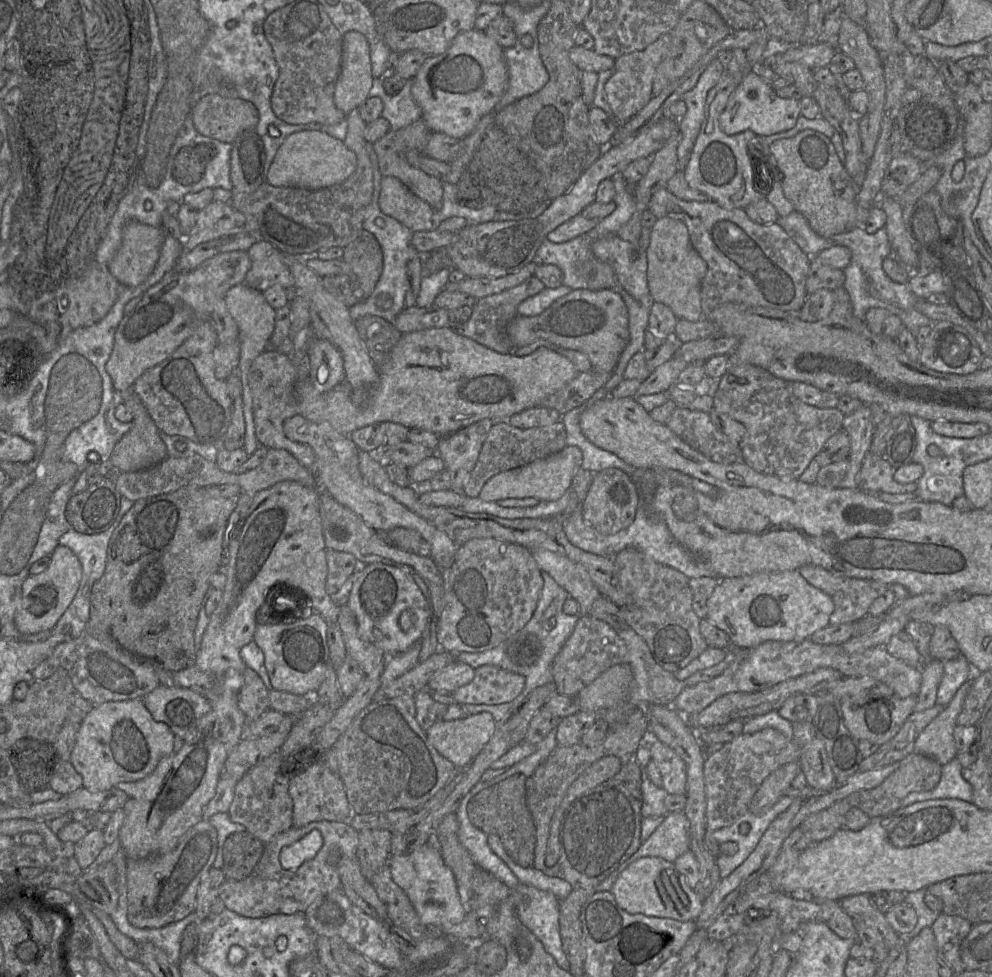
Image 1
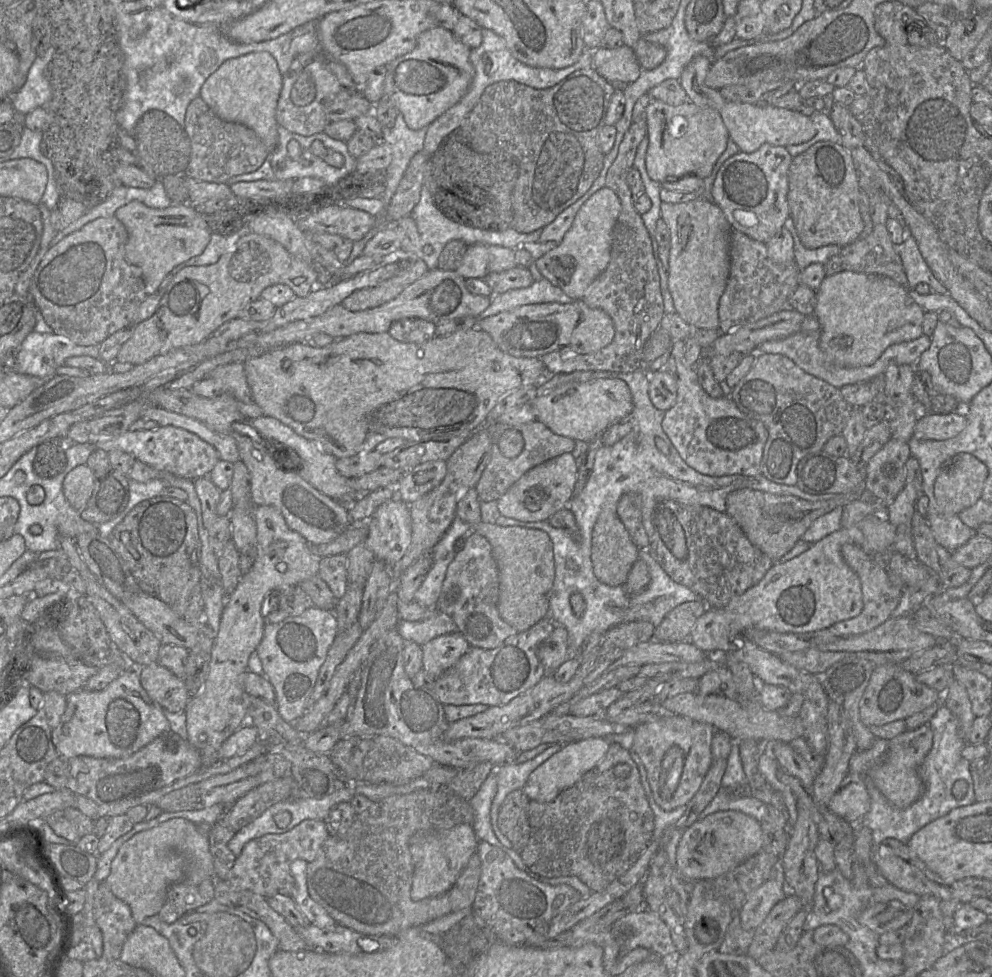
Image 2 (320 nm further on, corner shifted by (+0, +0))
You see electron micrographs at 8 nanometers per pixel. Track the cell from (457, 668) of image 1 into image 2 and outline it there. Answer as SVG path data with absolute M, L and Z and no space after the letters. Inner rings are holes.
M460 632L435 637L422 646L423 669L438 678L451 669L470 647Z

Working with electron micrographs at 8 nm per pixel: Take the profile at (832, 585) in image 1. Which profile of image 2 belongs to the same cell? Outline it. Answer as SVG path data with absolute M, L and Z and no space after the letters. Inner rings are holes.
M846 543L841 547L841 555L860 579L863 609L856 617L838 622L828 629L838 637L860 635L873 630L891 617L900 601L902 591L891 584L880 560L876 560L872 555L865 553L860 547Z

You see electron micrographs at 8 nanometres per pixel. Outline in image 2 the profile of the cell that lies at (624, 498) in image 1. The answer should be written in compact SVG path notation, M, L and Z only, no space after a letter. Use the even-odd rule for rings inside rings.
M638 493L623 494L616 506L616 514L624 524L635 544L641 549L649 547L648 537L642 523L642 499Z

